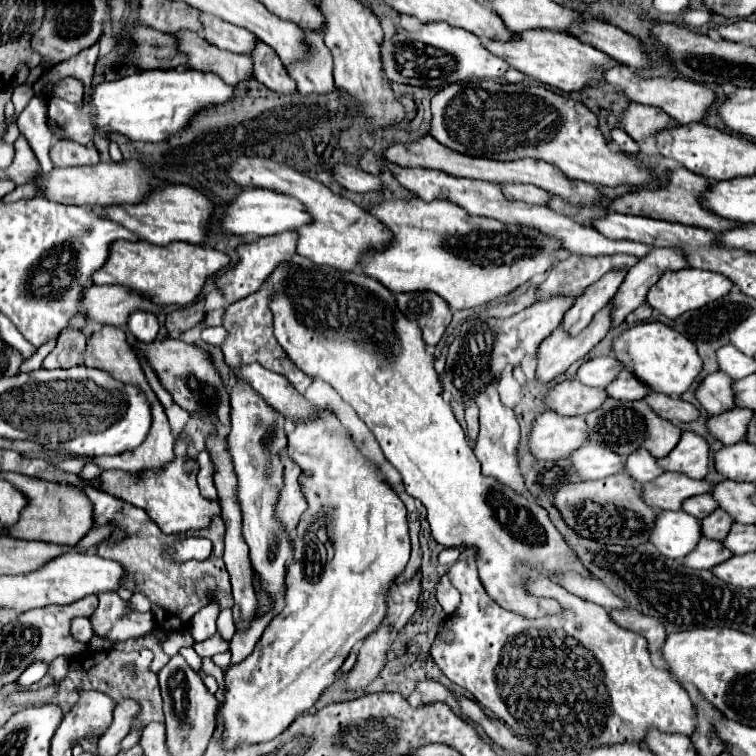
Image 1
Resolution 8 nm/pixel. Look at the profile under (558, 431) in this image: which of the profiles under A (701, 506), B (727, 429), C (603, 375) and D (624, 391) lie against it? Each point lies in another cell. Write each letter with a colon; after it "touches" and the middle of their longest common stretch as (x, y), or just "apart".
A: apart
B: apart
C: apart
D: apart

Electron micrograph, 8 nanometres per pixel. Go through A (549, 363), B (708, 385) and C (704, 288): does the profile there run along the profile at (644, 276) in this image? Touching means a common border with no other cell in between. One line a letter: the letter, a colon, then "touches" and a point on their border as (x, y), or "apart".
A: touches (611, 312)
B: apart
C: touches (659, 279)

